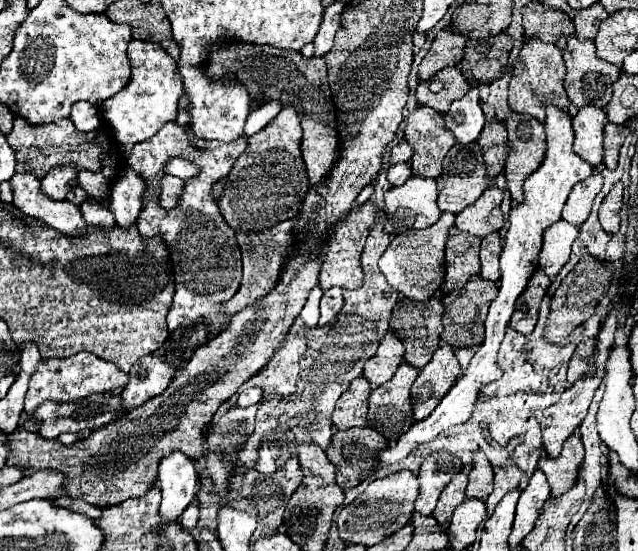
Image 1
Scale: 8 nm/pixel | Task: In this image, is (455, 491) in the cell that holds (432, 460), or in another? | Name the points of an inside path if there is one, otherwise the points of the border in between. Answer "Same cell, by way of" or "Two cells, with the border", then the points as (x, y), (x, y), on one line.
Two cells, with the border (432, 516), (443, 489), (449, 485), (450, 480), (457, 473), (466, 471)

